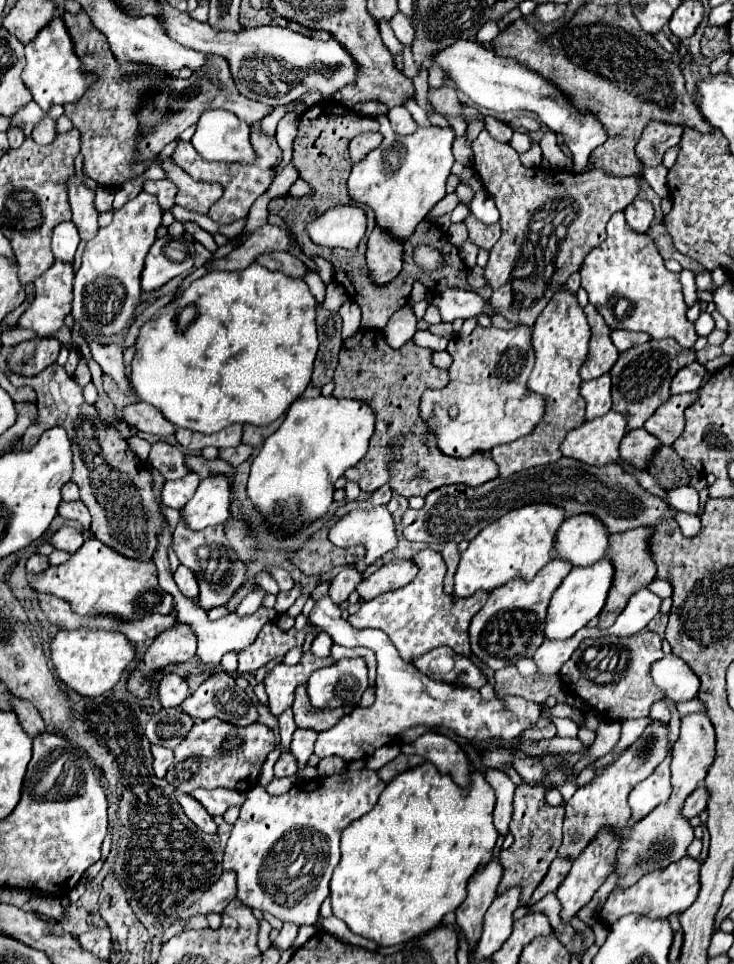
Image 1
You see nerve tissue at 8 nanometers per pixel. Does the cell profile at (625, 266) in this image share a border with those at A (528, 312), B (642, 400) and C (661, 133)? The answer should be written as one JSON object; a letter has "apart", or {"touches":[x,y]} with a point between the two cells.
{"A":{"touches":[601,242]},"B":{"touches":[672,340]},"C":"apart"}

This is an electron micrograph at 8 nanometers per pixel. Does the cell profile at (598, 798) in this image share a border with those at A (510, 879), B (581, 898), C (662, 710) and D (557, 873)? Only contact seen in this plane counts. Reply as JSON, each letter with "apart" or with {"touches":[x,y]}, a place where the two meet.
{"A":{"touches":[562,836]},"B":{"touches":[595,837]},"C":{"touches":[661,721]},"D":{"touches":[565,857]}}

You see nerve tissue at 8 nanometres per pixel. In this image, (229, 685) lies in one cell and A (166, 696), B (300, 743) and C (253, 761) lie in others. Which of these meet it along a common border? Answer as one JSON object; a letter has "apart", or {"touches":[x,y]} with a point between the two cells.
{"A":{"touches":[184,699]},"B":"apart","C":{"touches":[224,721]}}

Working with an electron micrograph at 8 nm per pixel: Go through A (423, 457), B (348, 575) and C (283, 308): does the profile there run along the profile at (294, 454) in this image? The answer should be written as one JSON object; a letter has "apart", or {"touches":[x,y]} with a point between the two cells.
{"A":{"touches":[373,426]},"B":"apart","C":{"touches":[289,406]}}

